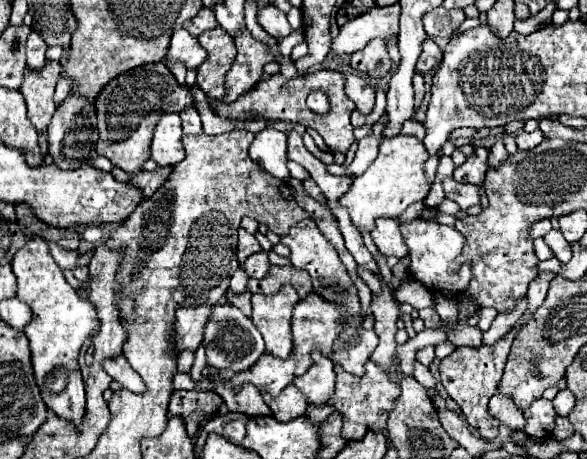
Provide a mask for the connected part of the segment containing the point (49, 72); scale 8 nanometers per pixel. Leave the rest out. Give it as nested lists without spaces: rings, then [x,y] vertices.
[[[46,62],[46,66],[40,72],[24,70],[24,82],[20,86],[20,92],[28,106],[28,118],[38,130],[38,142],[40,142],[42,156],[48,154],[46,128],[56,110],[54,86],[60,80],[60,74],[62,74],[62,66],[58,62]]]

